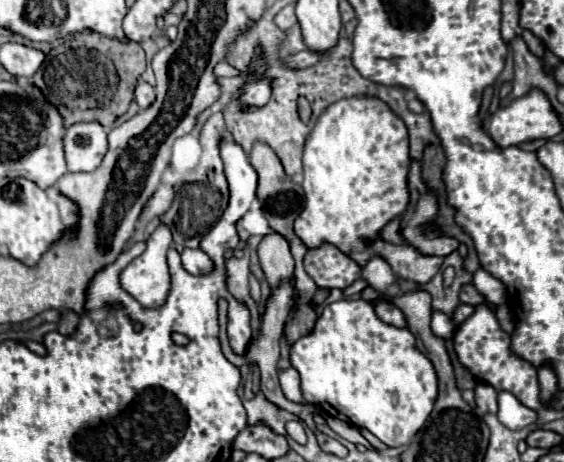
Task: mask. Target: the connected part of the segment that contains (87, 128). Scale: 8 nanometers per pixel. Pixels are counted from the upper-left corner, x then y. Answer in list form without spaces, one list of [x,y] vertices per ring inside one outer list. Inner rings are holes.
[[[78,122],[66,130],[64,152],[70,172],[90,172],[94,170],[106,150],[108,131],[98,122]]]

